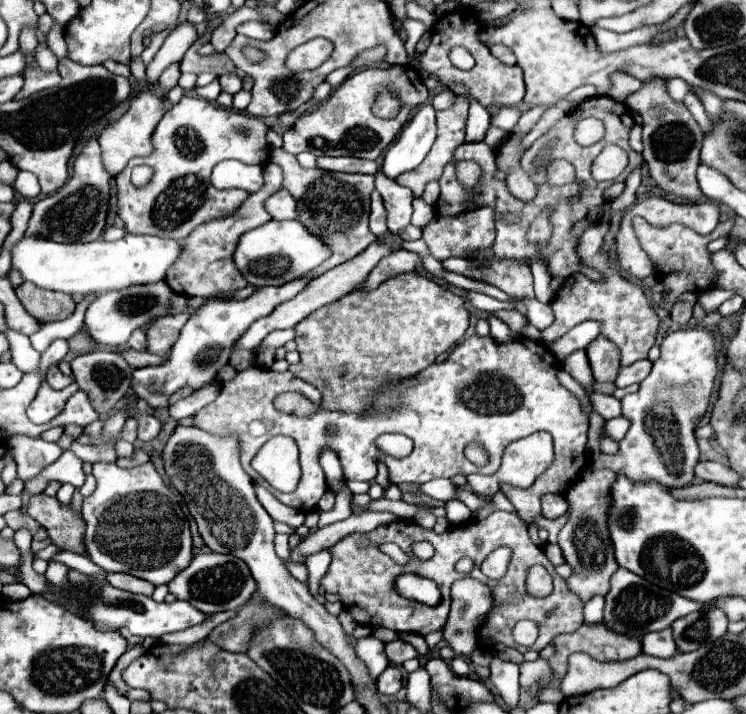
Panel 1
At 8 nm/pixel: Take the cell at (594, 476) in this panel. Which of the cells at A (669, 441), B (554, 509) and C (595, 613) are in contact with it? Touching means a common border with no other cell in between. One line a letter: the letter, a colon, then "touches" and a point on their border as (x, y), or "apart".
A: touches (606, 467)
B: touches (566, 501)
C: touches (593, 596)

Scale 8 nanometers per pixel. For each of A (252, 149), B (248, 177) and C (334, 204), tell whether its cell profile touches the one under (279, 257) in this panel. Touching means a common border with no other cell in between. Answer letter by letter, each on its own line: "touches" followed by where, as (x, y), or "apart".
A: apart
B: apart
C: touches (319, 239)

